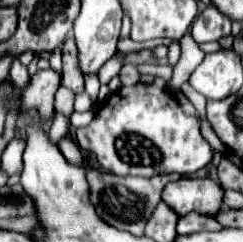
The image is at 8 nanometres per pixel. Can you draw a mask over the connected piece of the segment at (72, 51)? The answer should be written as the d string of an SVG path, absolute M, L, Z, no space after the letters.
M67 38L63 42L63 76L61 84L73 92L83 92L83 74L79 72L79 56L77 56L77 46L73 38Z

